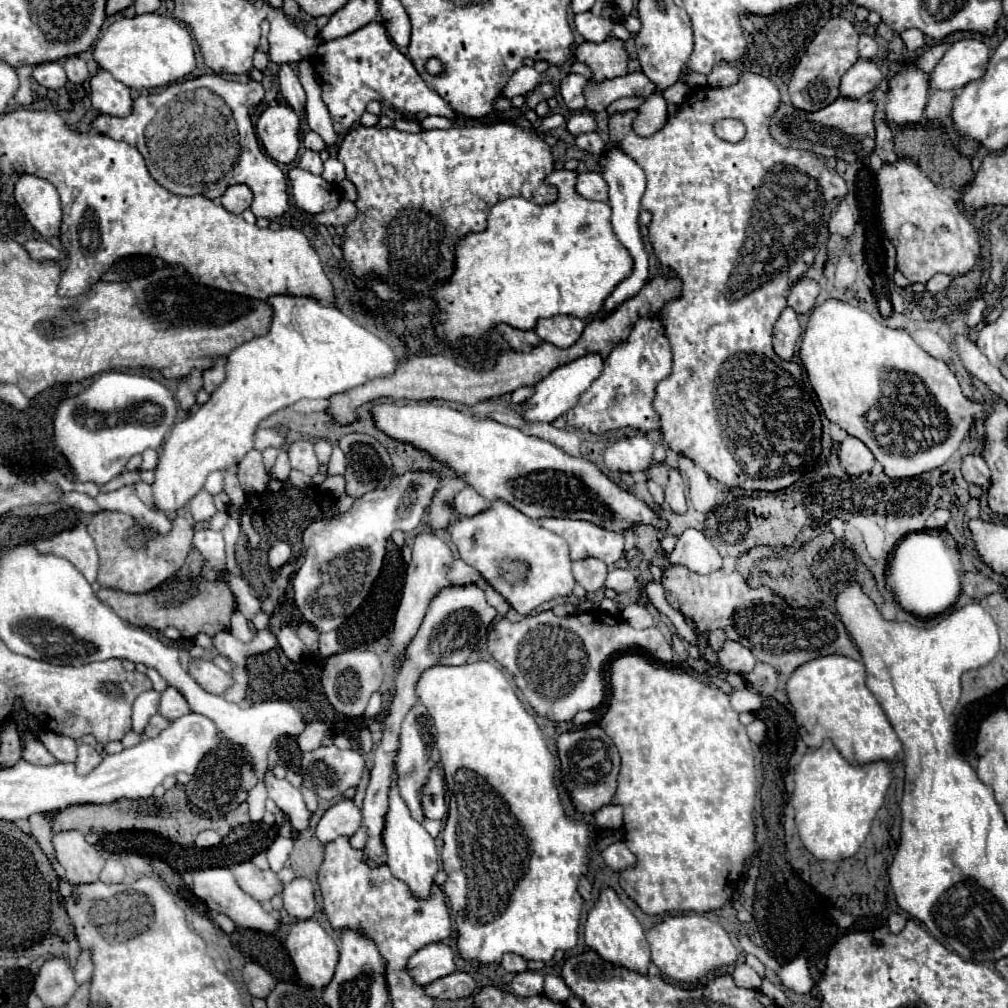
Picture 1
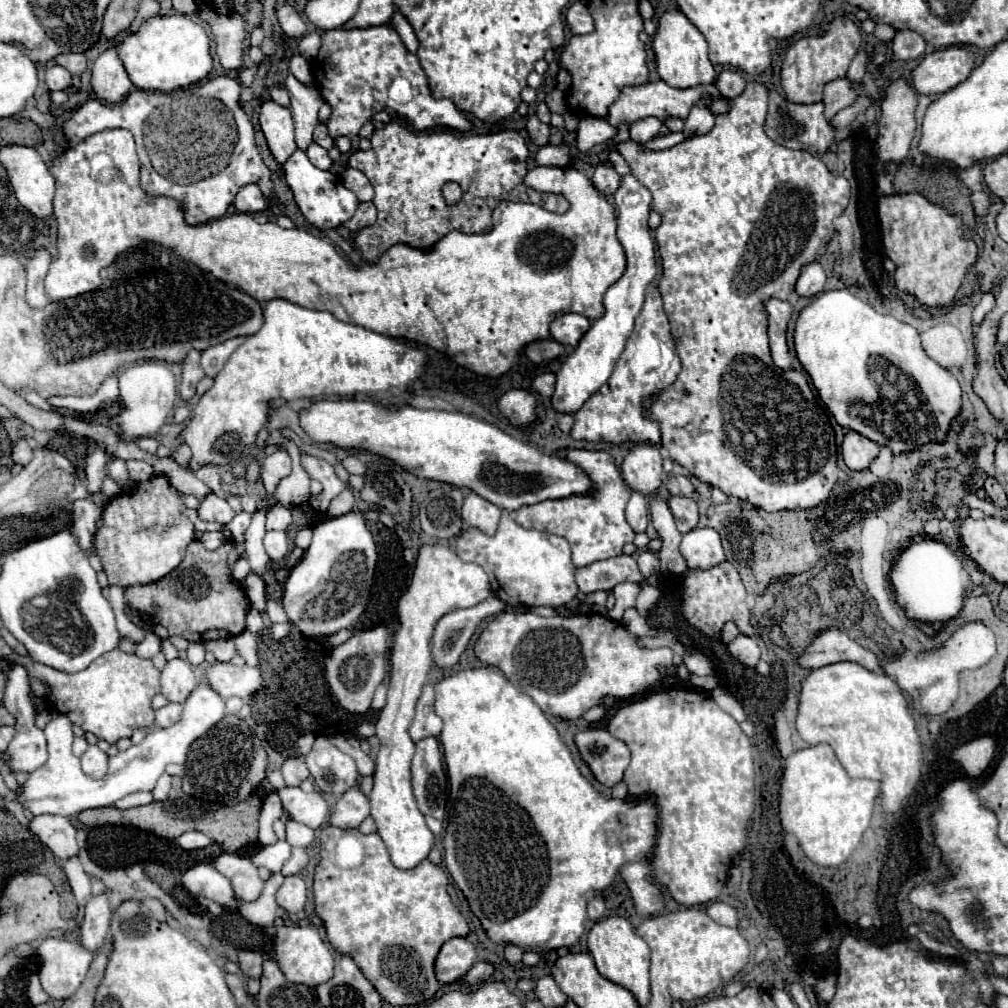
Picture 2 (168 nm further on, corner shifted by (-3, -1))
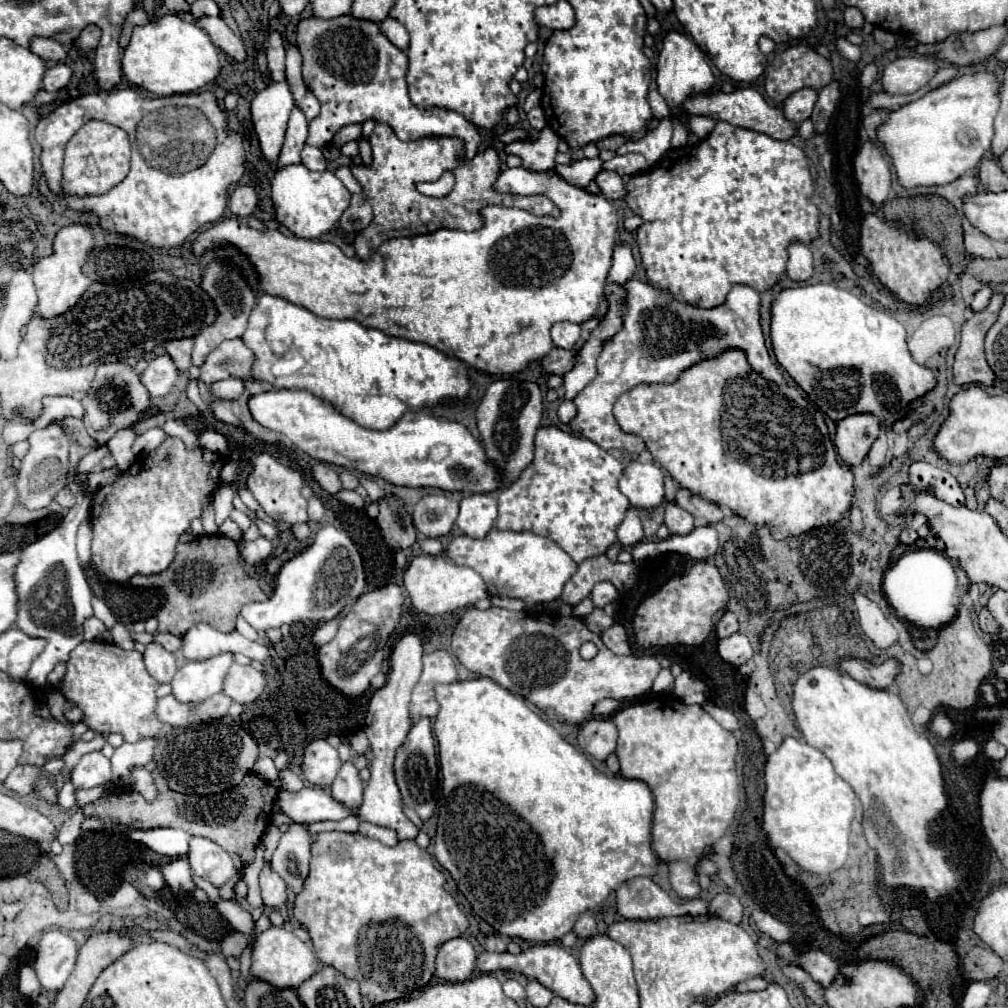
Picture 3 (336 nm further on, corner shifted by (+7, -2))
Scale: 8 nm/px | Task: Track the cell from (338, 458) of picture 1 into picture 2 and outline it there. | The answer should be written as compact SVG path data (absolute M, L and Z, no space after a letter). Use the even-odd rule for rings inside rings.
M349 455L347 459L343 459L343 467L345 467L351 475L365 475L365 473L367 473L365 465L363 465L355 455Z

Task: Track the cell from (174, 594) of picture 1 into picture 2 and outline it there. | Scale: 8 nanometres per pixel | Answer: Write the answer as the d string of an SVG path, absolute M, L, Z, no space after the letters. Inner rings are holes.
M201 541L189 543L189 555L169 575L155 583L127 587L127 603L133 609L153 617L155 623L165 625L169 629L169 635L179 635L187 641L201 643L205 639L239 635L245 629L245 617L251 605L241 583L229 579L227 555L231 551L231 545L233 541L225 541L217 551L209 551Z

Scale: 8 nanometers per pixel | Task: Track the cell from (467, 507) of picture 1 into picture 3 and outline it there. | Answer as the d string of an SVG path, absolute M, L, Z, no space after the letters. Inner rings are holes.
M471 494L459 504L457 526L471 538L483 538L497 520L495 494Z

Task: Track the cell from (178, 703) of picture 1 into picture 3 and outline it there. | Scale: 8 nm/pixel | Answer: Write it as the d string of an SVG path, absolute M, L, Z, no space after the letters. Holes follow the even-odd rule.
M147 644L145 650L145 666L147 672L159 682L159 684L171 684L175 672L177 672L177 660L171 652L167 652L159 644Z

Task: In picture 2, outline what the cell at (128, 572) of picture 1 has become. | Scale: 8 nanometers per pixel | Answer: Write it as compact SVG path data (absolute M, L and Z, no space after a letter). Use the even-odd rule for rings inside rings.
M153 475L147 481L137 483L137 487L131 493L119 493L115 495L103 511L103 527L95 533L95 547L103 561L105 575L111 585L131 587L131 585L145 585L159 581L167 573L171 573L185 557L185 549L189 541L193 541L195 531L193 523L183 515L185 503L181 499L181 493L171 485L167 475Z

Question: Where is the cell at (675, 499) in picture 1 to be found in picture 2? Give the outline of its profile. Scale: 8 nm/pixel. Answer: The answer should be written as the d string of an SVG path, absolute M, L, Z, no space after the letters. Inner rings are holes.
M671 497L669 499L669 507L673 511L677 529L681 533L693 531L697 527L697 523L699 523L699 509L697 509L695 501L691 501L687 497Z

